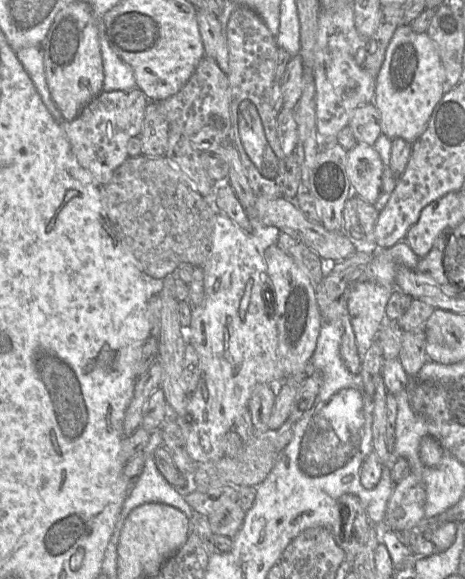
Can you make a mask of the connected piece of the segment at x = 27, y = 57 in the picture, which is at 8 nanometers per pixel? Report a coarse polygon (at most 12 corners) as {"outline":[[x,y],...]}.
{"outline":[[42,47],[20,49],[17,56],[50,114],[62,121],[47,86]]}

